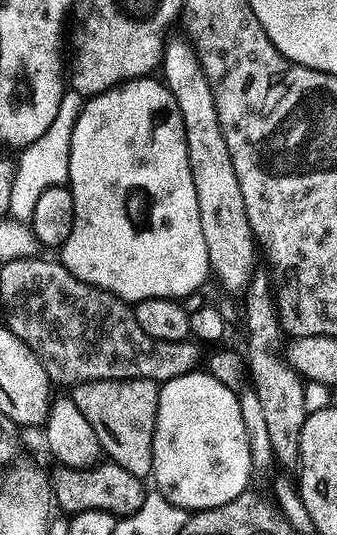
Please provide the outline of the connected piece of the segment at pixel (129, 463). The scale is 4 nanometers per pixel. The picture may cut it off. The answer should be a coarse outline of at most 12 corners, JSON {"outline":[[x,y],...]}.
{"outline":[[86,382],[70,391],[100,451],[152,477],[160,383]]}

